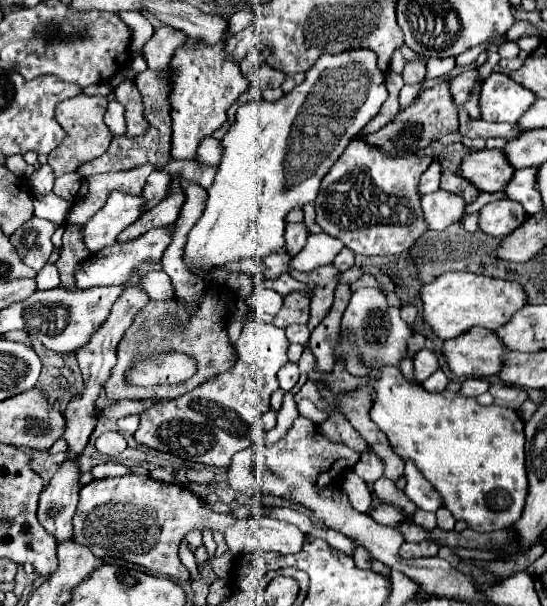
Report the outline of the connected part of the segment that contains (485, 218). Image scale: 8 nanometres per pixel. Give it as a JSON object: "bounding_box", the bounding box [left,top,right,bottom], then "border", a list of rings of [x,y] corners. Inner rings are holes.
{"bounding_box":[479,199,527,237],"border":[[[501,199],[501,201],[489,203],[481,209],[479,229],[485,231],[487,235],[505,237],[505,235],[513,233],[525,219],[527,219],[527,213],[525,213],[523,205],[519,205],[511,199]]]}

